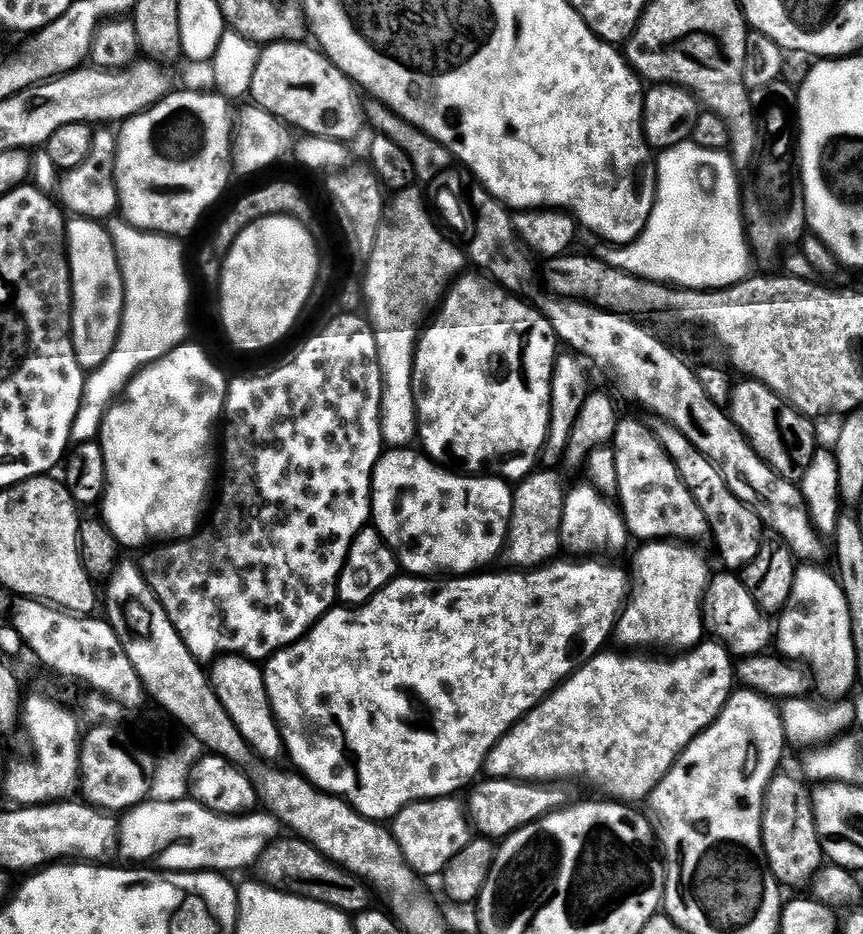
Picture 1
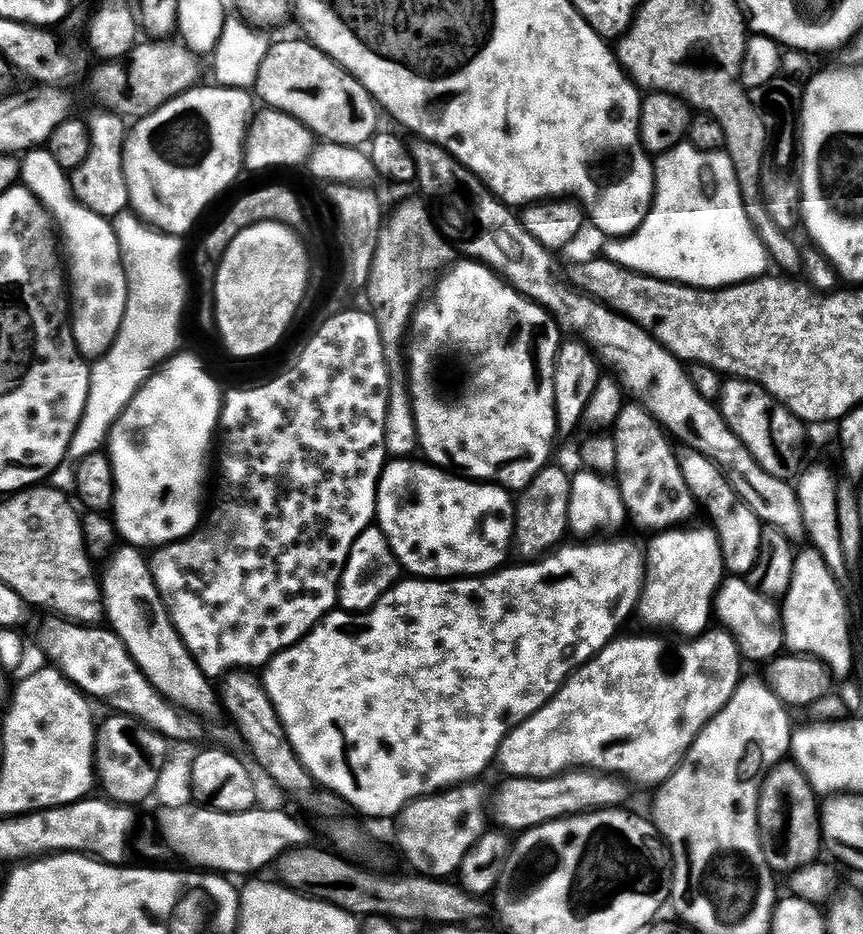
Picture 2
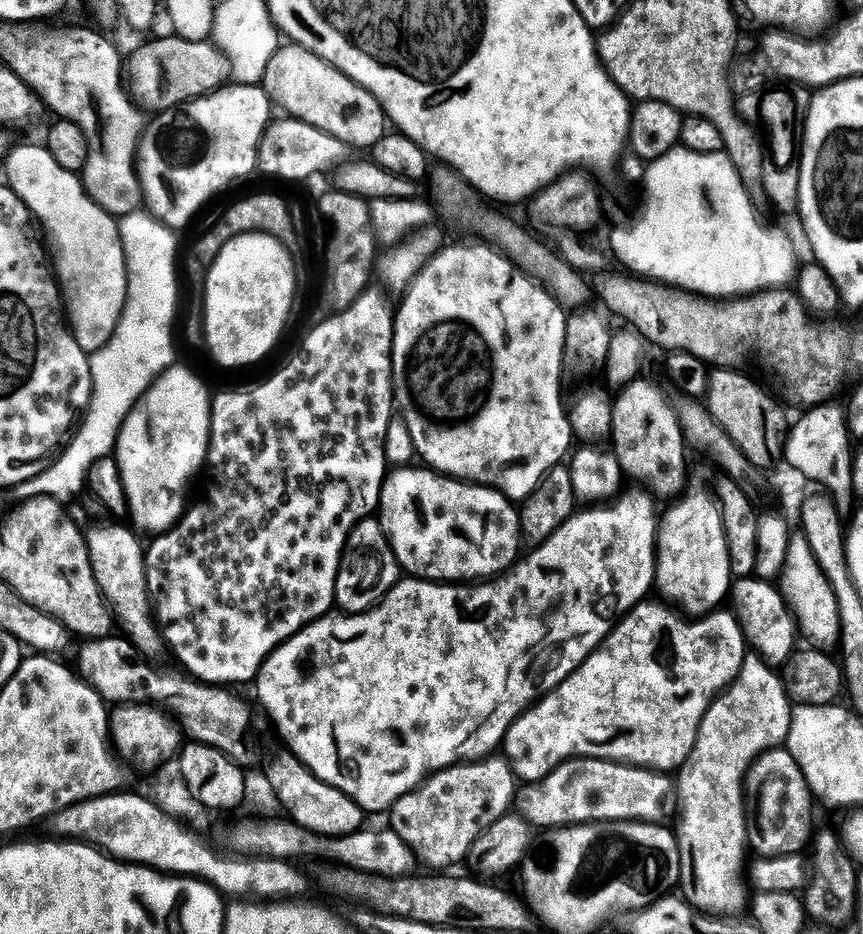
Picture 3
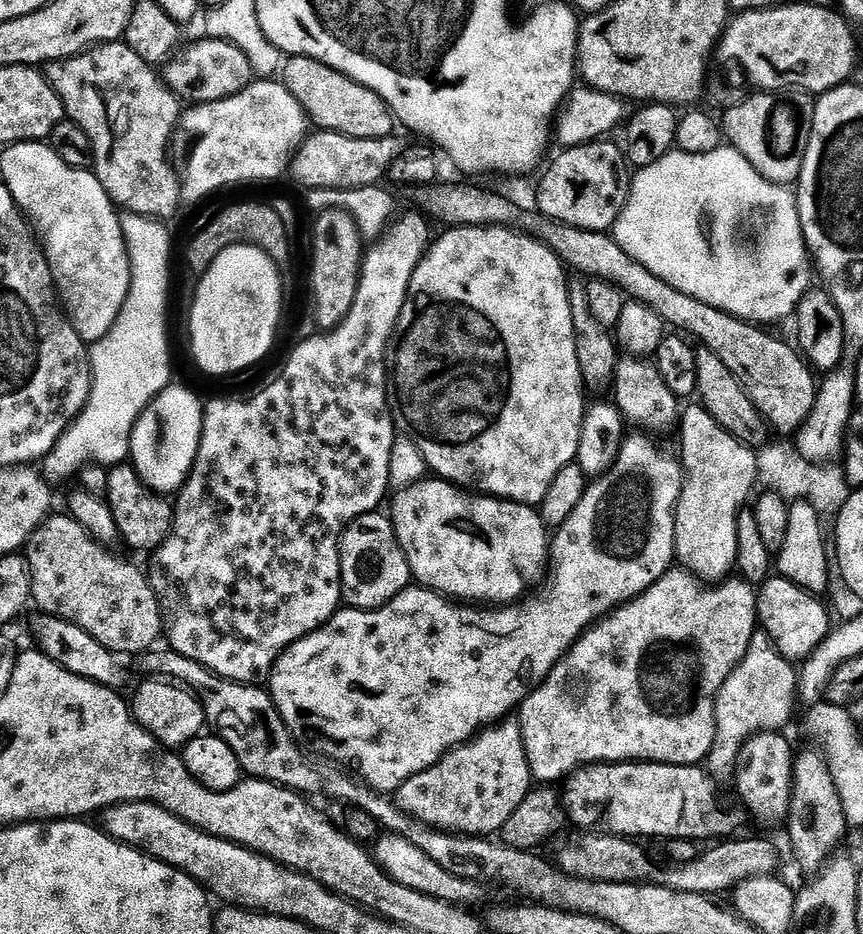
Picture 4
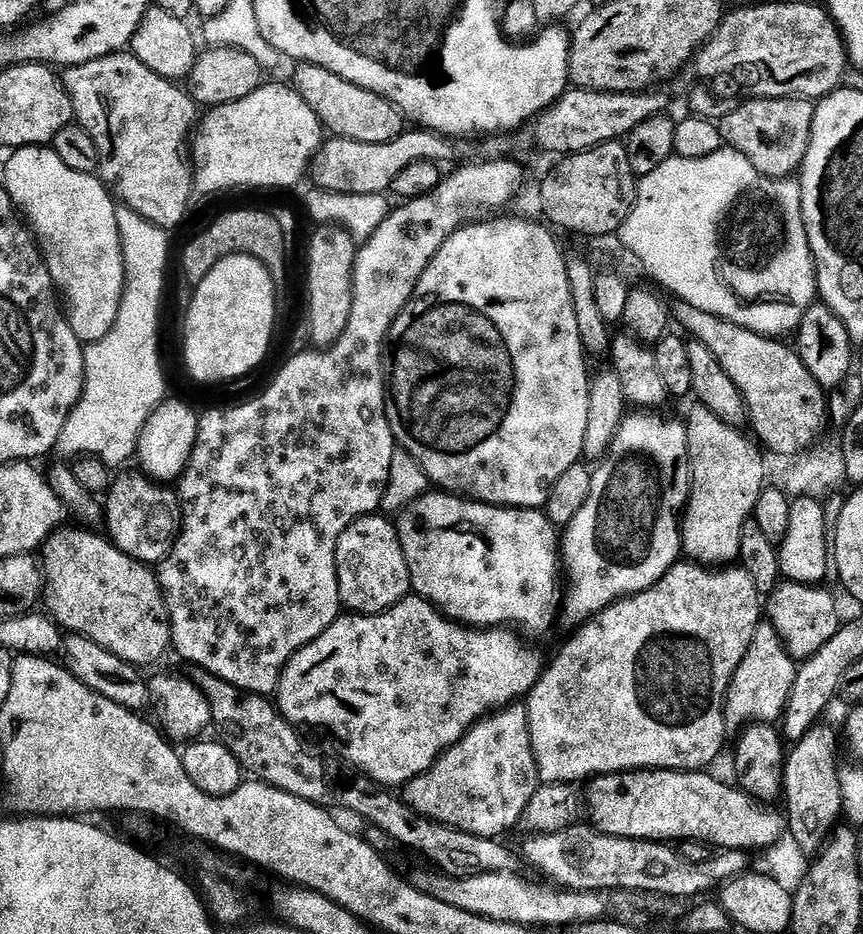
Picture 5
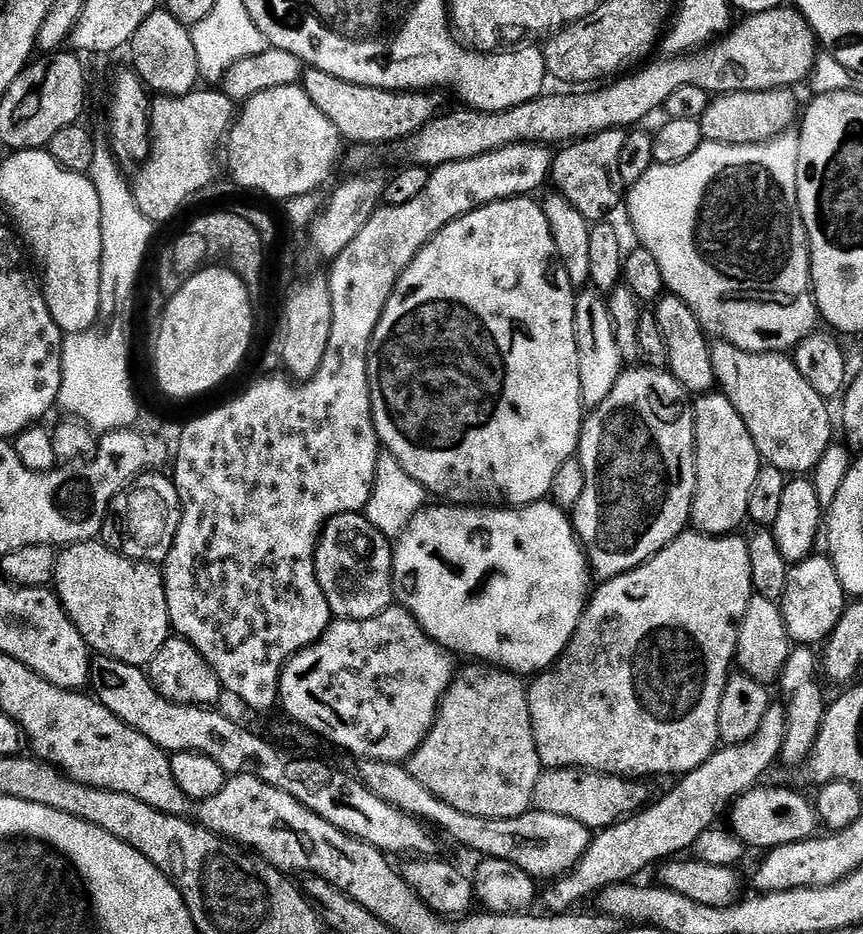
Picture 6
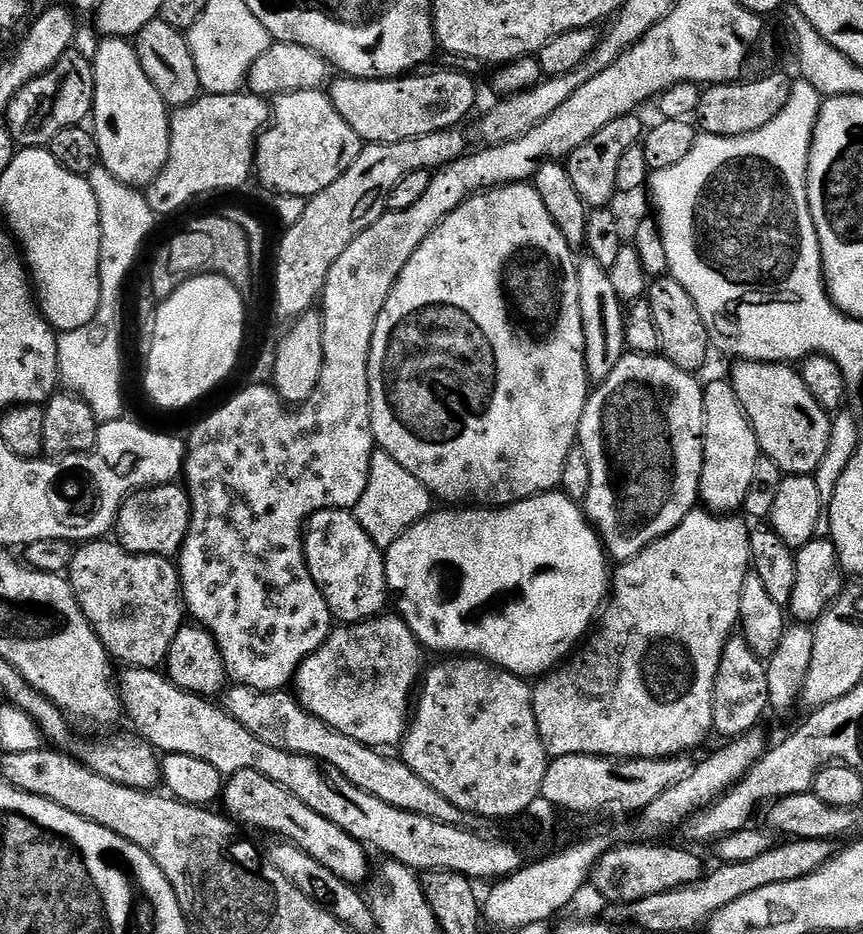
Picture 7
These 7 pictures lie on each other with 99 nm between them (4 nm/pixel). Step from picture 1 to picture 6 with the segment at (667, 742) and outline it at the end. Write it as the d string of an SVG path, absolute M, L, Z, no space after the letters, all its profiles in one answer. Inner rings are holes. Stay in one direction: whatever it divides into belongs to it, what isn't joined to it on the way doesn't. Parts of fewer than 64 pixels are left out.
M685 531L672 544L652 557L641 568L635 568L613 580L603 581L601 588L591 593L584 617L569 642L567 650L551 668L539 673L533 684L527 685L530 718L534 726L534 740L538 746L538 758L545 769L583 768L590 772L602 772L610 776L674 776L692 772L718 751L721 743L720 703L724 700L730 683L728 671L734 668L736 643L740 637L739 623L754 599L750 574L750 550L743 535L729 534L719 538Z

